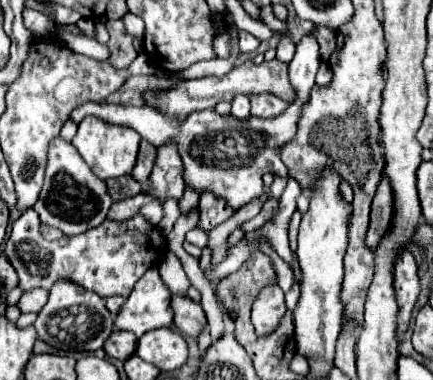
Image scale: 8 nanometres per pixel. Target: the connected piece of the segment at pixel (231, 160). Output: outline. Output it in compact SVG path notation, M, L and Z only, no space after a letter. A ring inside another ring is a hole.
M312 30L302 36L302 40L296 46L296 54L288 66L290 66L290 82L296 88L298 98L290 102L290 106L282 116L272 120L262 120L254 116L250 116L248 120L236 120L234 116L220 116L214 110L192 112L188 118L178 120L150 106L132 108L132 106L114 106L114 104L96 104L96 102L86 102L78 106L72 112L72 120L78 124L86 116L98 116L110 124L132 126L132 130L136 130L144 140L148 140L156 148L174 142L178 146L178 154L182 156L184 164L186 166L190 166L190 162L194 164L194 178L184 178L186 184L208 186L214 194L224 196L232 208L242 208L254 196L260 196L264 192L262 186L264 172L288 176L288 170L280 160L280 148L284 146L284 142L288 142L294 136L296 122L300 118L300 106L308 100L310 88L314 86L314 76L320 68L320 44L312 34ZM192 140L194 140L194 160L190 154Z

